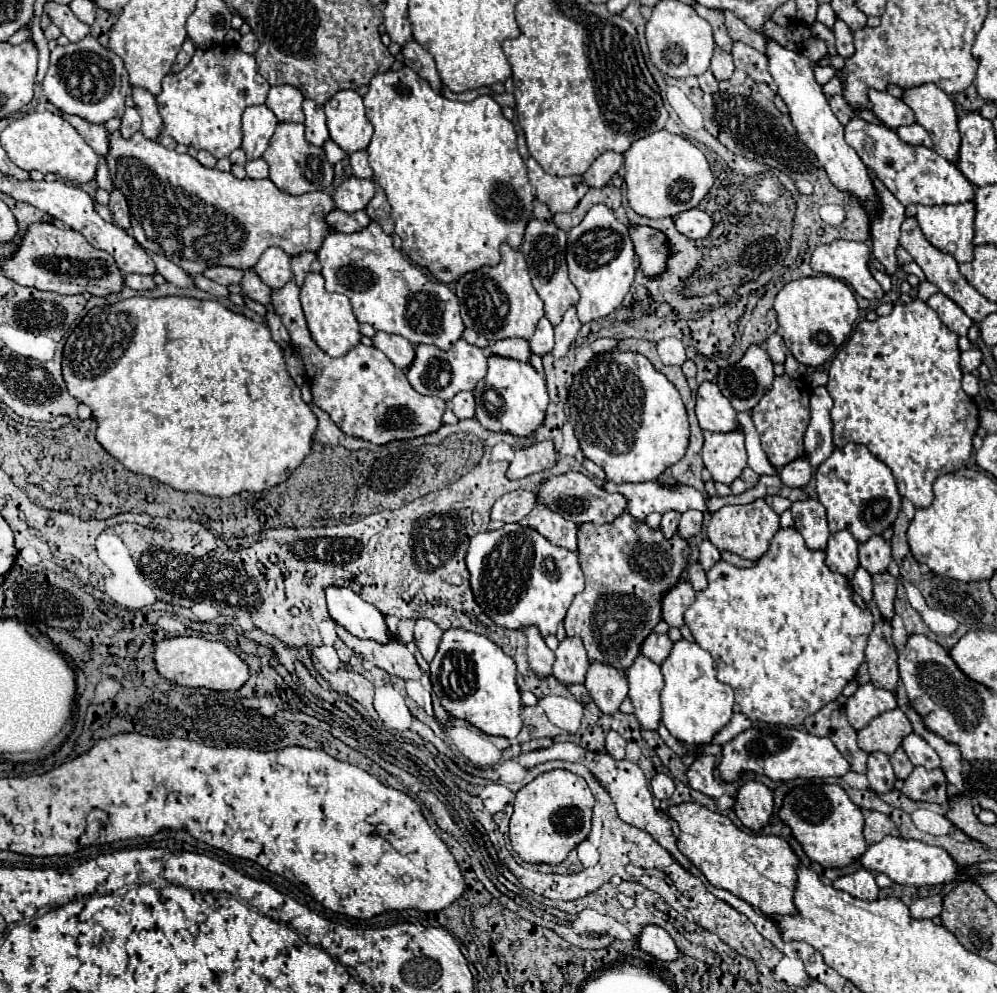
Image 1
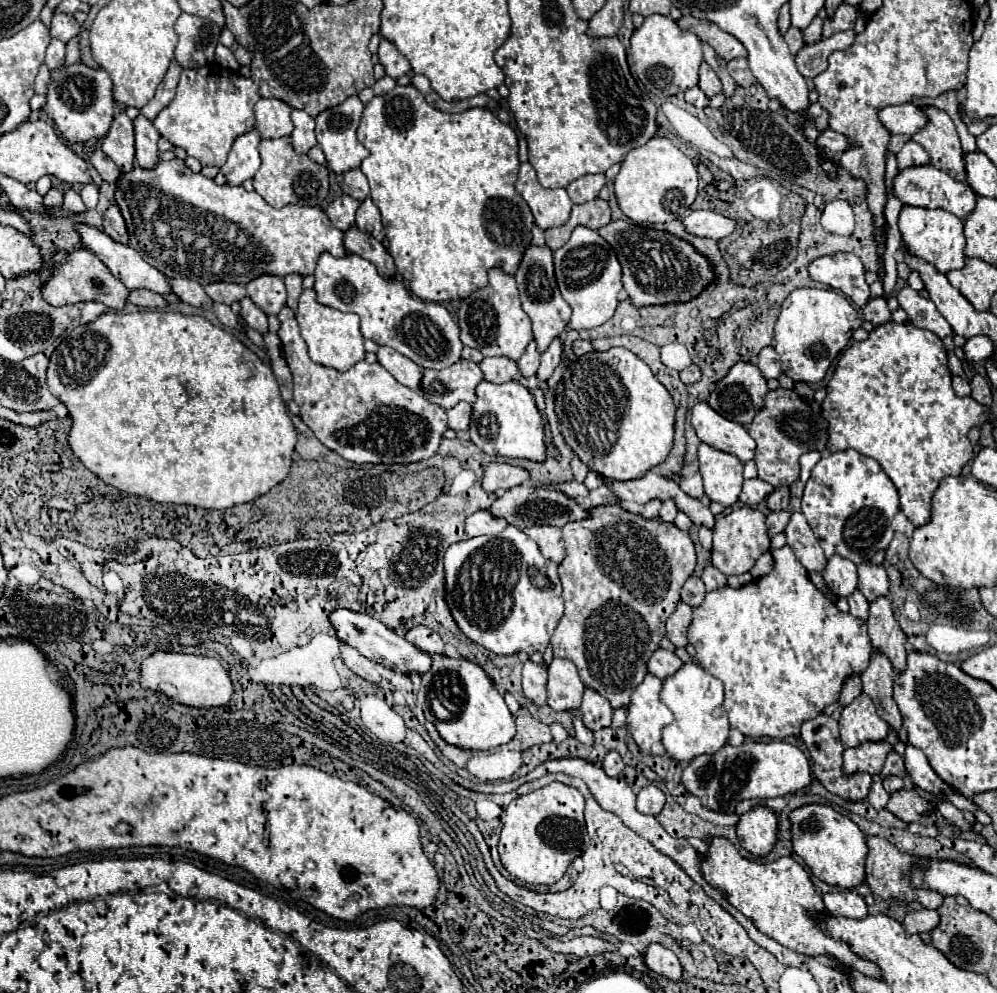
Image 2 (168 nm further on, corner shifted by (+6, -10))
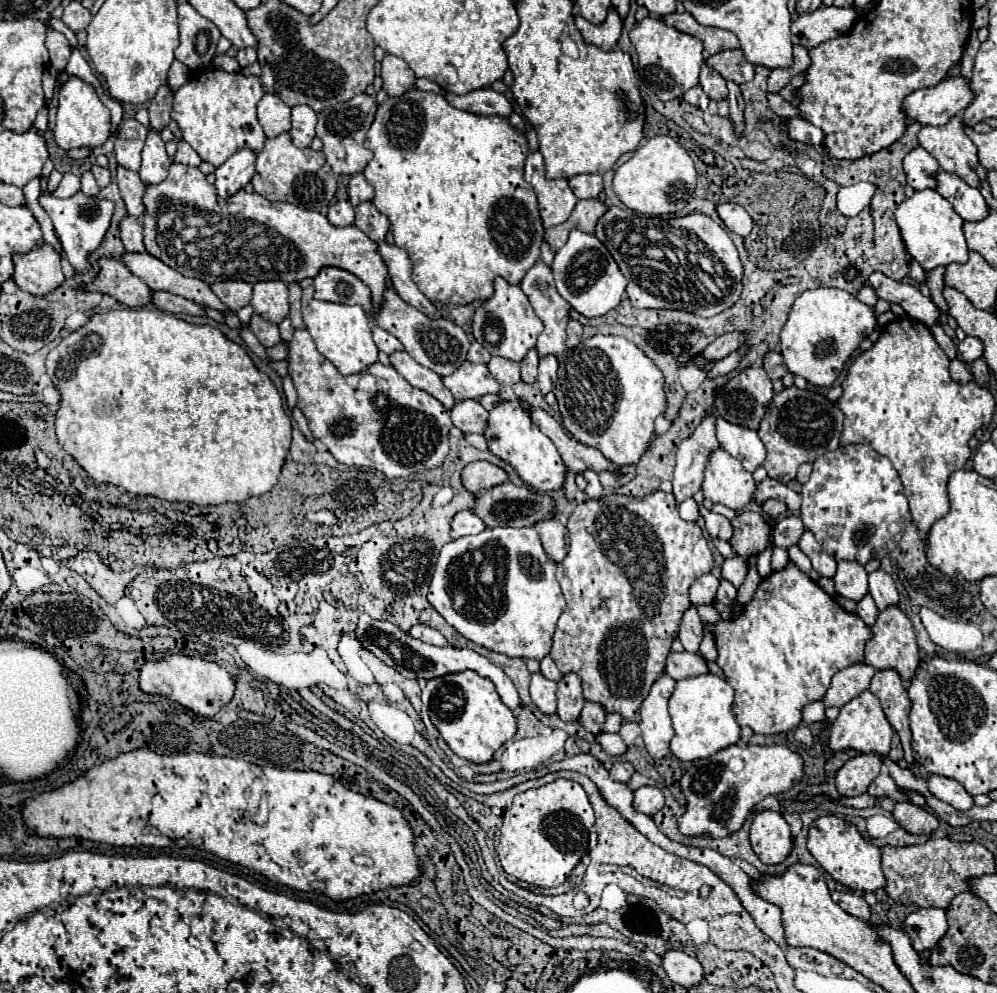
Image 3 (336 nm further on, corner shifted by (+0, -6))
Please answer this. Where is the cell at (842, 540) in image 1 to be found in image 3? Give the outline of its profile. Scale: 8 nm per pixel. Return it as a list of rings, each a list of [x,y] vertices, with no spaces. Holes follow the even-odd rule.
[[[840,561],[834,575],[834,585],[838,595],[860,601],[868,593],[868,573],[860,563]]]

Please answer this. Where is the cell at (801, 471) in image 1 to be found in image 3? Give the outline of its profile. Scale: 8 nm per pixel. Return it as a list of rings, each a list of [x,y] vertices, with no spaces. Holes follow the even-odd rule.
[[[768,499],[766,503],[762,503],[762,511],[768,513],[770,517],[780,517],[786,513],[786,505],[778,499]]]

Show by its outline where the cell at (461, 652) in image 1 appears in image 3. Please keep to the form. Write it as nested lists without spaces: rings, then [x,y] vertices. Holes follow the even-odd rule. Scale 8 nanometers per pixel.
[[[474,671],[450,673],[426,681],[422,689],[422,699],[424,697],[428,697],[430,721],[440,731],[446,745],[458,757],[468,759],[472,763],[480,765],[492,761],[494,753],[516,733],[516,717],[500,701],[494,683]]]

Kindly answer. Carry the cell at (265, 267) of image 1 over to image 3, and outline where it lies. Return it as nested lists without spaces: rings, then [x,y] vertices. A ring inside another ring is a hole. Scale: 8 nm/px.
[[[260,281],[250,305],[262,319],[278,325],[288,315],[288,287],[282,281]]]

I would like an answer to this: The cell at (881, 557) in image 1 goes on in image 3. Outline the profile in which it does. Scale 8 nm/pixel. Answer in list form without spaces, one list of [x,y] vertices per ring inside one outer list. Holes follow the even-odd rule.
[[[874,571],[868,575],[868,585],[870,585],[870,595],[876,601],[876,607],[884,611],[886,607],[898,605],[898,591],[892,581],[892,577],[884,571]]]

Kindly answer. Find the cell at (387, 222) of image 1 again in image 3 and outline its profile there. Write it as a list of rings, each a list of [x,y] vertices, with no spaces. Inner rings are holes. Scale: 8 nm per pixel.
[[[370,201],[360,203],[358,207],[354,207],[354,211],[356,211],[354,225],[360,231],[364,231],[372,241],[382,243],[384,237],[386,237],[386,233],[388,233],[388,225],[390,225],[388,219]]]

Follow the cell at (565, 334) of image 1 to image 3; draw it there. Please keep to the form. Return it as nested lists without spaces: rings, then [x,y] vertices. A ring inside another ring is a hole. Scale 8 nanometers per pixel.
[[[548,355],[548,357],[540,359],[540,365],[538,365],[538,385],[540,385],[542,395],[548,395],[552,391],[554,379],[556,379],[556,369],[558,369],[556,357]]]

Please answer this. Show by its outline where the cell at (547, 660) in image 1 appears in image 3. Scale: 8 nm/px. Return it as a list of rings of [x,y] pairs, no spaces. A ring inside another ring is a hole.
[[[540,673],[532,675],[530,695],[532,695],[534,705],[542,713],[546,713],[546,715],[554,715],[556,713],[556,691],[558,691],[558,685],[554,681],[542,677]]]

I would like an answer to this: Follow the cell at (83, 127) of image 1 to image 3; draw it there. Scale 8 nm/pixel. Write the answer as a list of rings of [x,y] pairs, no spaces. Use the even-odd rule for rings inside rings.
[[[118,167],[116,179],[118,179],[118,187],[120,187],[120,193],[122,193],[122,199],[126,203],[128,213],[134,219],[142,219],[142,215],[146,211],[146,207],[142,203],[146,185],[140,181],[140,175],[136,171],[128,171],[124,167]]]

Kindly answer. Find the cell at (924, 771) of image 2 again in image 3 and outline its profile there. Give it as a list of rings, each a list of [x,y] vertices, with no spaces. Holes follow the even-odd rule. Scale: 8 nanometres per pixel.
[[[930,775],[928,787],[930,787],[930,793],[934,797],[938,797],[940,801],[952,805],[958,811],[968,811],[970,807],[974,807],[972,795],[966,793],[964,787],[958,781],[952,781],[952,779],[940,777],[940,775]]]

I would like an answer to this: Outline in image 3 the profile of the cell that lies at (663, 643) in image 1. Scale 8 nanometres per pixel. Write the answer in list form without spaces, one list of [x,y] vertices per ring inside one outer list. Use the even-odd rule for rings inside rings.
[[[688,651],[670,653],[668,661],[666,661],[666,673],[672,679],[680,681],[680,679],[688,679],[688,677],[708,673],[708,665],[698,653],[688,653]]]

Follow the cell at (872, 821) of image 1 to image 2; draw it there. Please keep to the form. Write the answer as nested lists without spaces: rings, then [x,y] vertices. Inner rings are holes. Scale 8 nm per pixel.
[[[866,835],[866,845],[868,845],[868,855],[866,855],[866,861],[864,861],[864,867],[866,867],[866,883],[870,885],[872,893],[882,897],[882,899],[906,899],[906,901],[920,901],[926,909],[938,909],[944,901],[944,897],[936,891],[920,891],[920,889],[914,889],[910,879],[908,879],[908,873],[912,869],[912,865],[920,865],[924,863],[922,857],[912,857],[908,853],[902,853],[898,851],[888,839],[882,839],[882,837],[874,837],[874,835]]]

